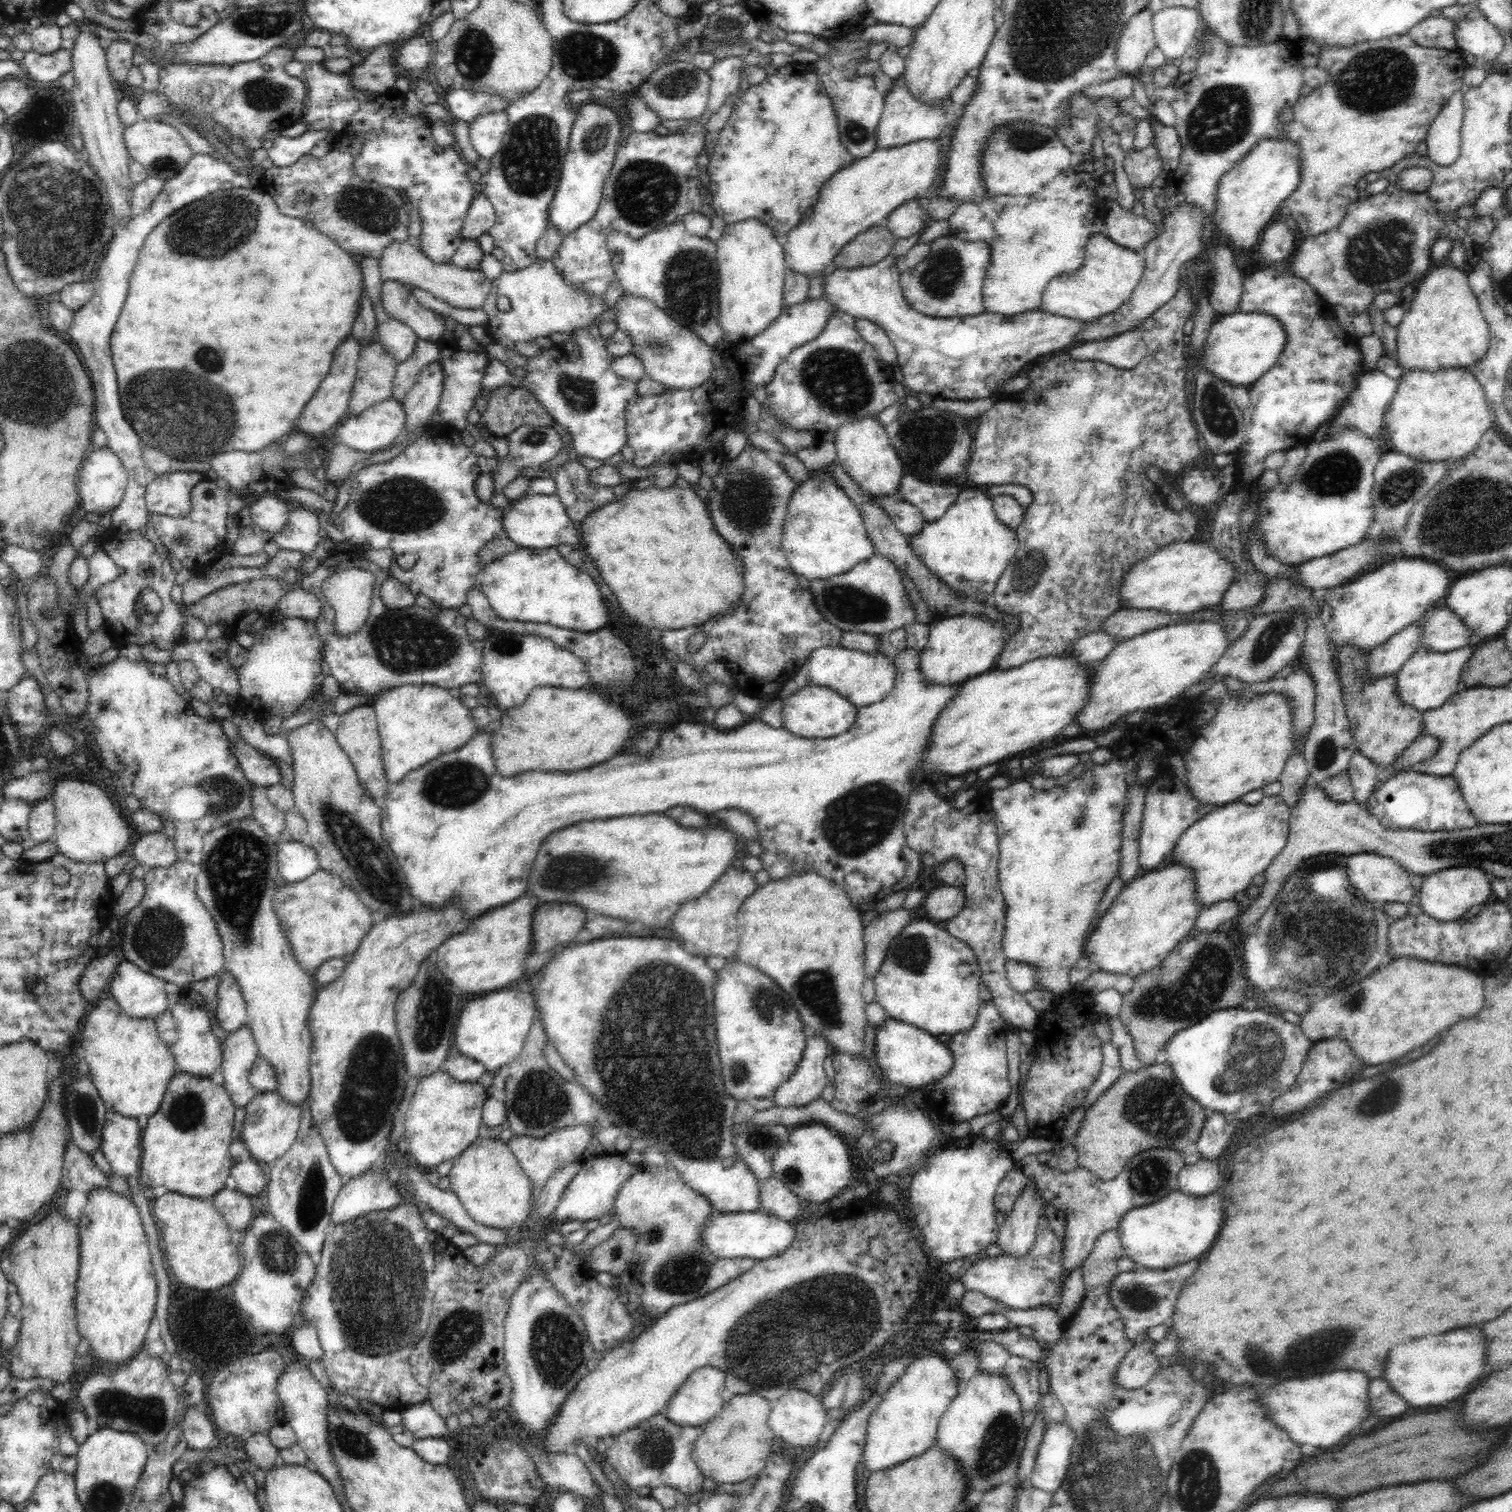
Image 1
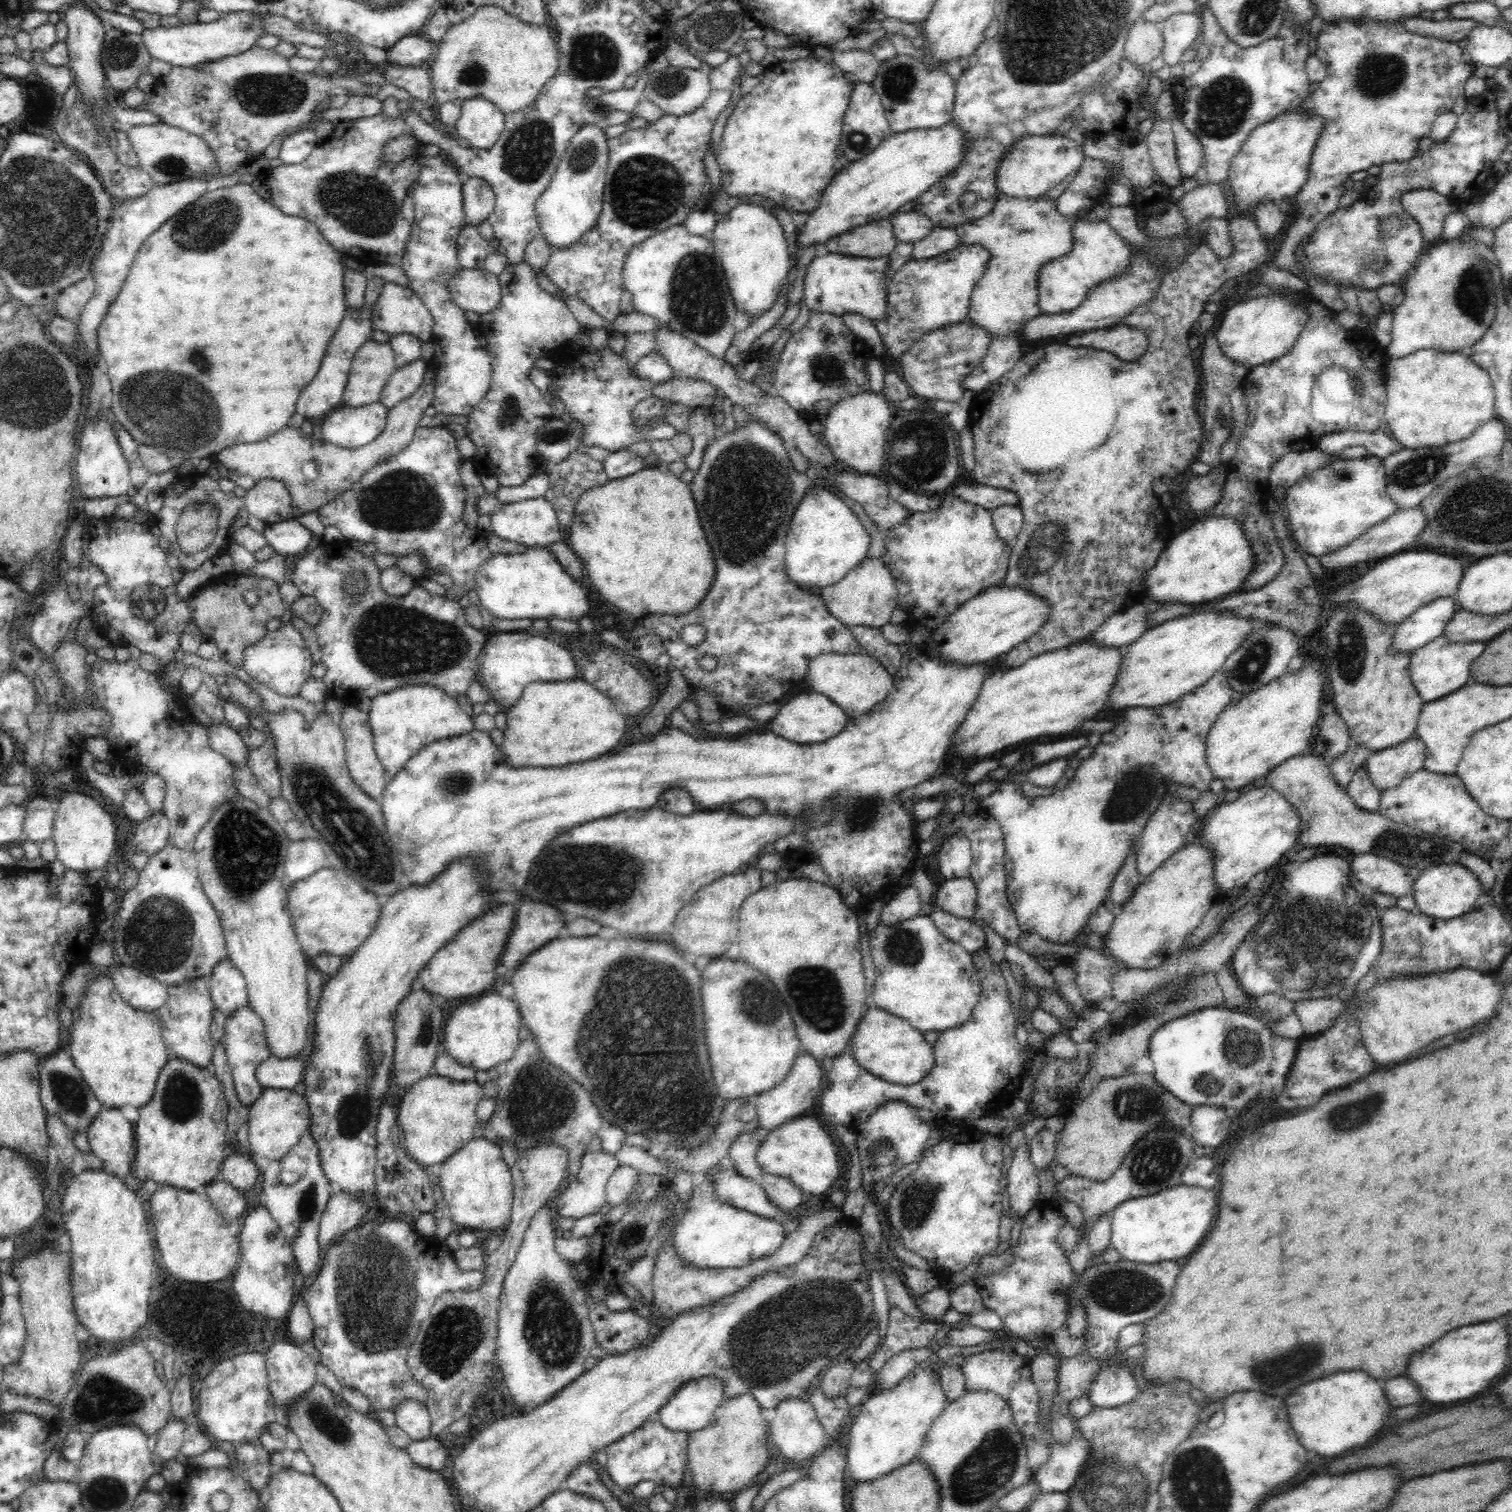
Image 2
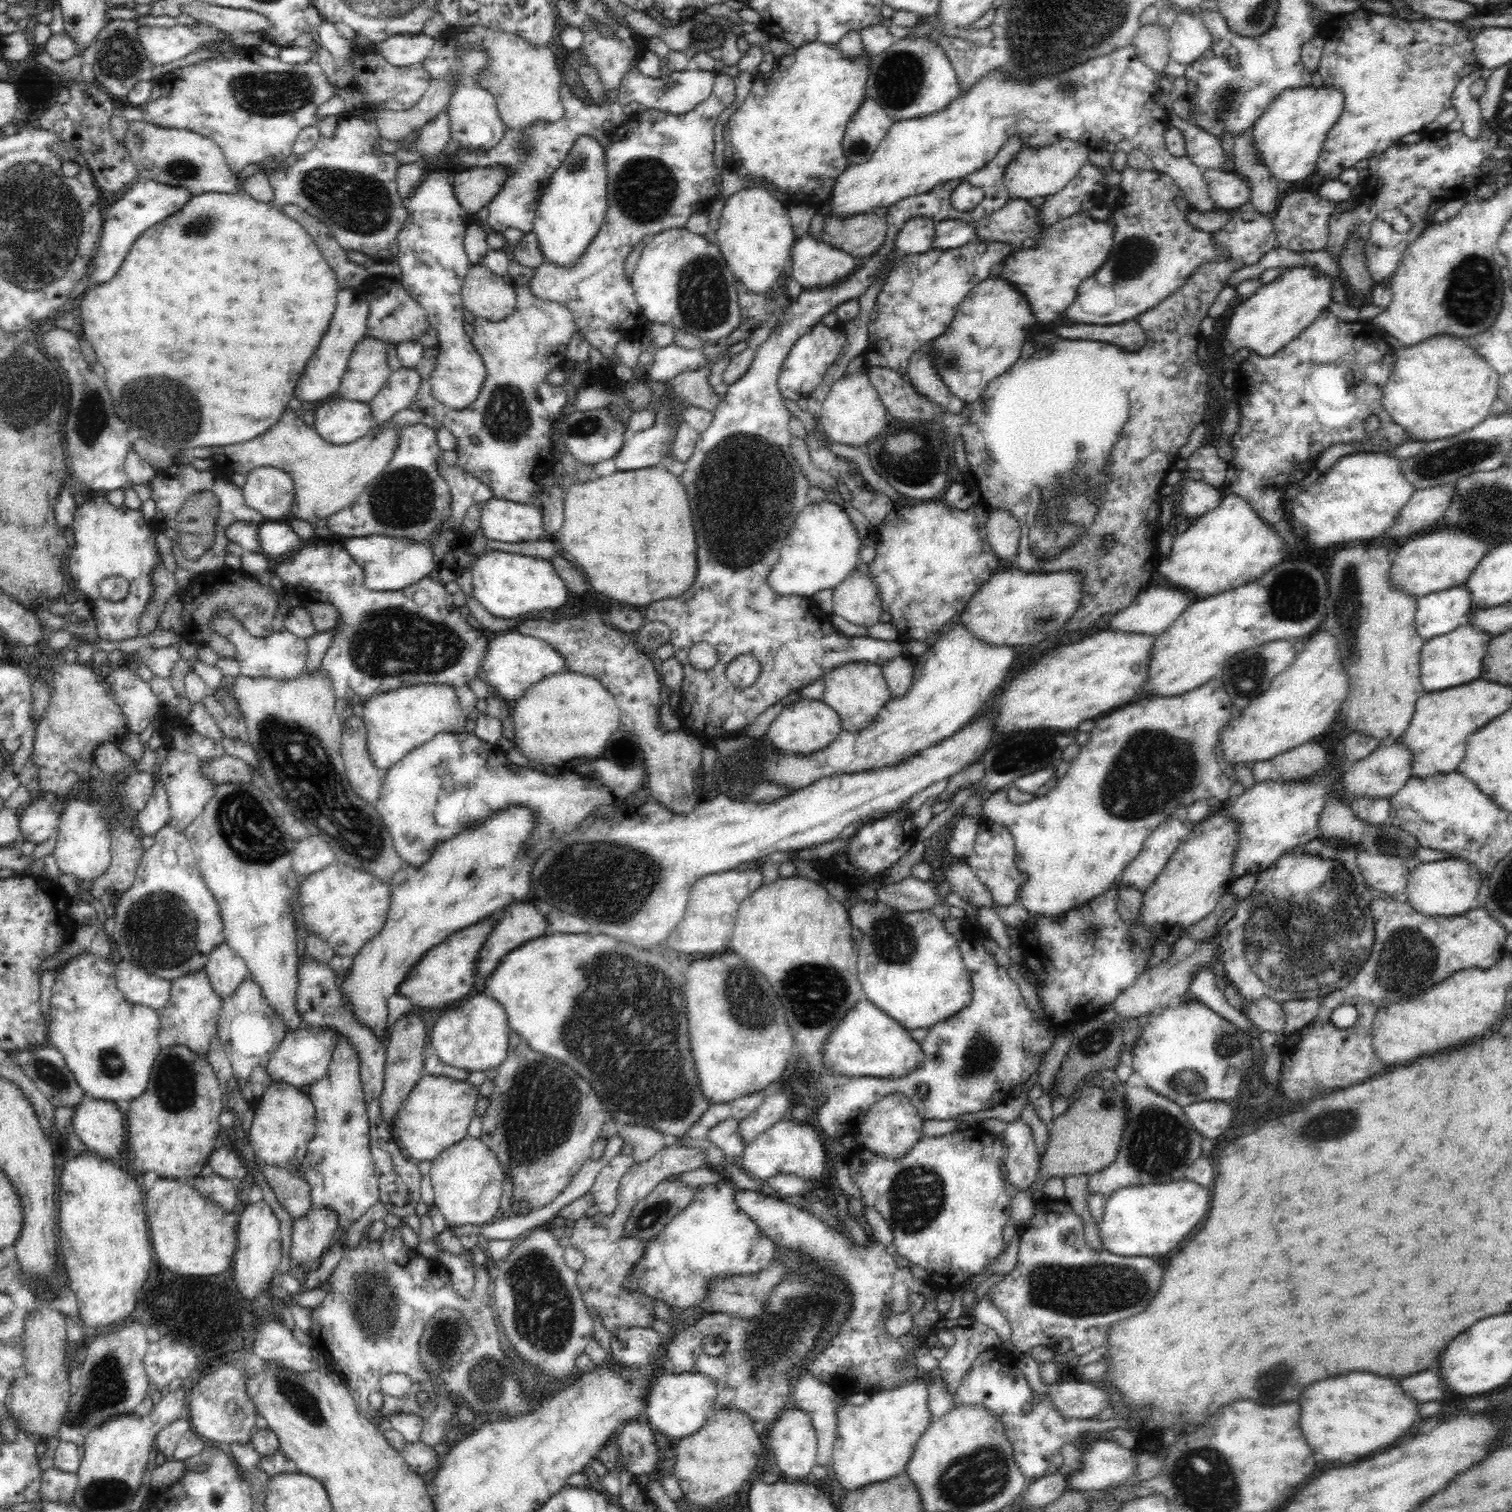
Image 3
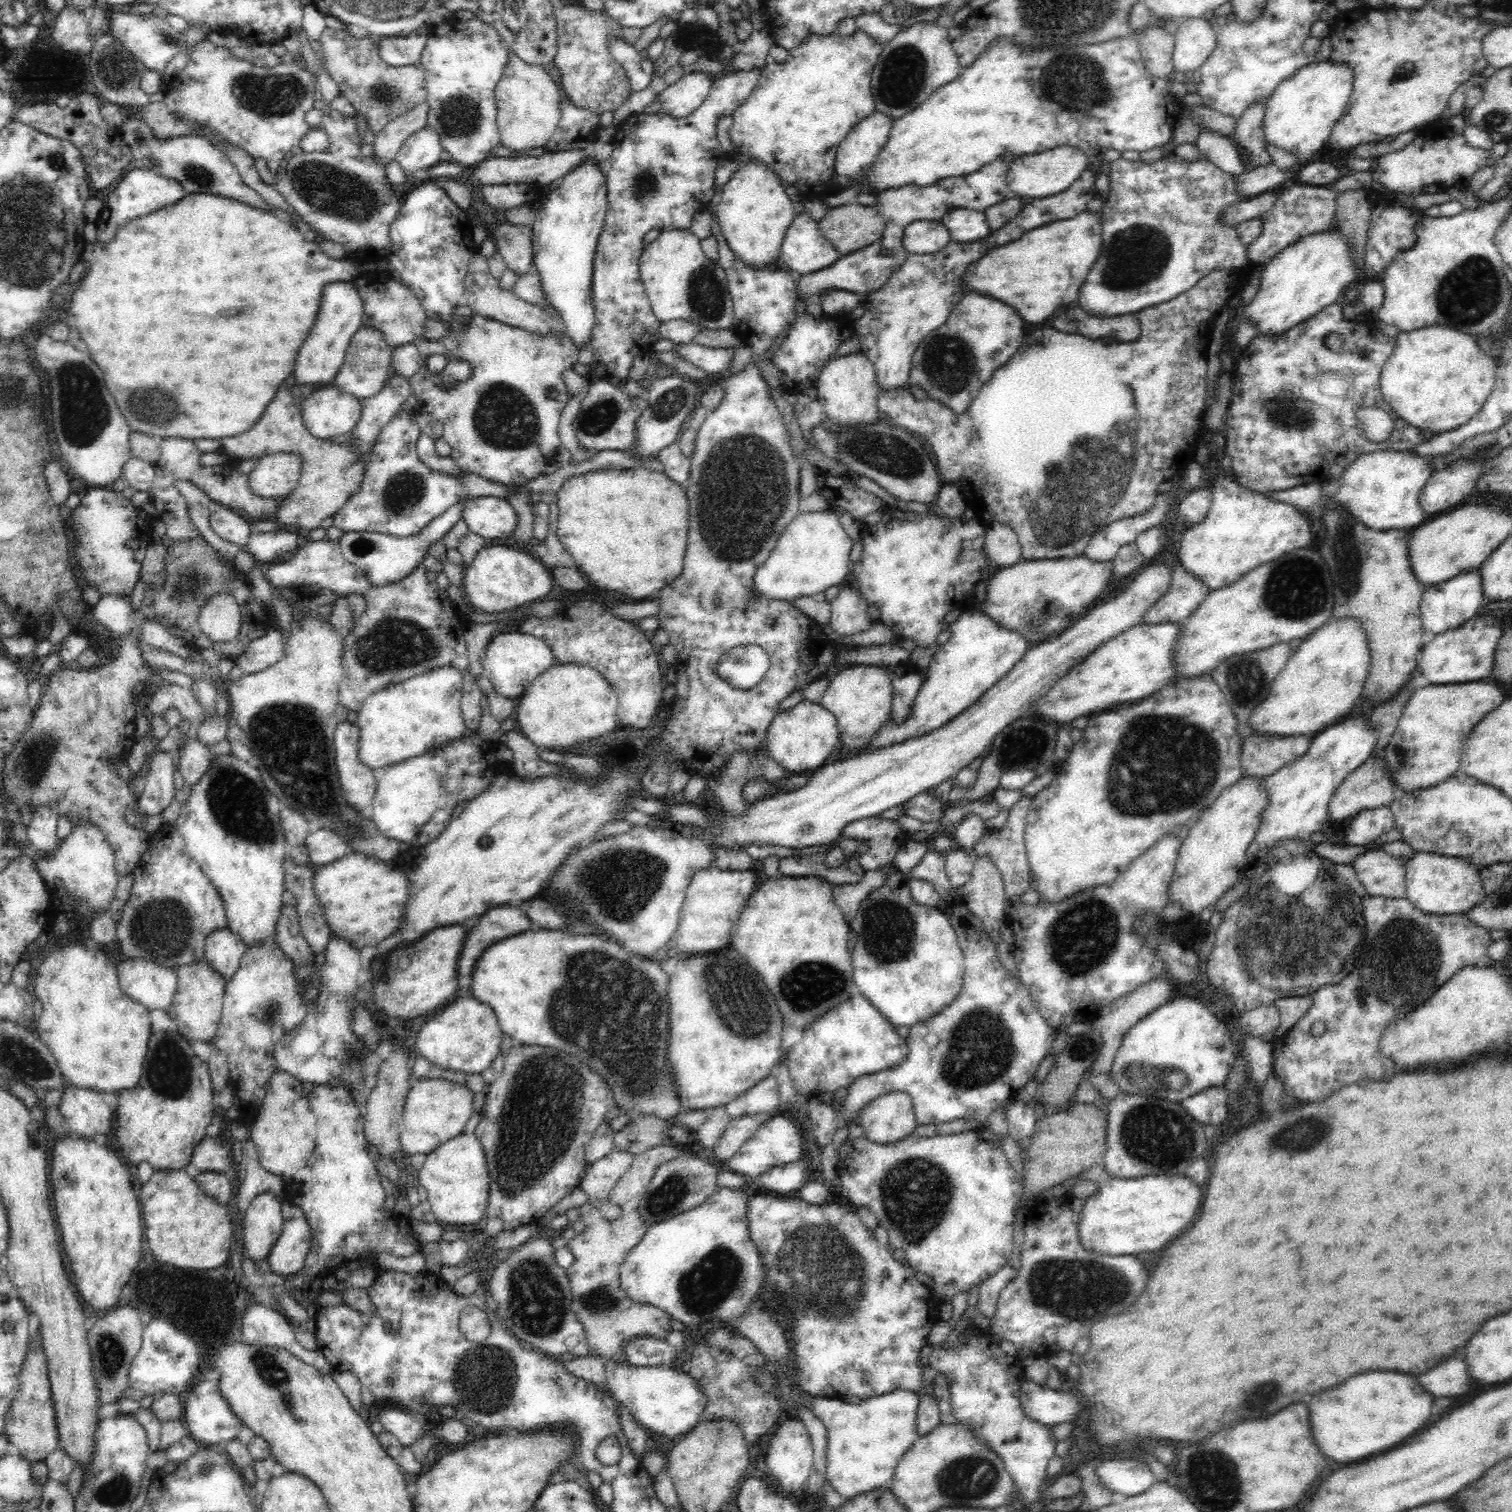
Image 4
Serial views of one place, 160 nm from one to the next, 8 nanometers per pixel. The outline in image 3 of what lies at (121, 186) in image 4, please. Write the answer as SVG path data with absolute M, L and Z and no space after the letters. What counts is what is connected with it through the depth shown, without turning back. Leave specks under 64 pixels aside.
M138 179L136 183L133 183L132 188L128 187L126 193L112 204L106 212L106 218L102 220L100 240L98 240L98 246L95 249L91 269L88 273L93 282L99 284L108 282L116 274L116 268L122 264L122 260L128 254L128 248L136 240L136 236L150 228L152 224L178 212L190 200L191 195L185 188L147 179Z

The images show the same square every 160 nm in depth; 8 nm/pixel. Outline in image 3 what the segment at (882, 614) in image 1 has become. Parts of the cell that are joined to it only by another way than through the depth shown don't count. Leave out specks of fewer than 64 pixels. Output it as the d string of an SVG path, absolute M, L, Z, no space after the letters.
M859 567L833 588L833 613L861 627L876 624L882 614L882 601L873 578Z

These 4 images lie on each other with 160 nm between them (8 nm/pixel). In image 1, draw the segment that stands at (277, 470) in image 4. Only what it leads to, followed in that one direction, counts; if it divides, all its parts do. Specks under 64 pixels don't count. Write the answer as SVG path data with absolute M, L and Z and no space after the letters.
M264 493L254 499L249 510L252 526L259 532L270 532L274 535L284 528L292 509L284 499L278 497L278 494Z

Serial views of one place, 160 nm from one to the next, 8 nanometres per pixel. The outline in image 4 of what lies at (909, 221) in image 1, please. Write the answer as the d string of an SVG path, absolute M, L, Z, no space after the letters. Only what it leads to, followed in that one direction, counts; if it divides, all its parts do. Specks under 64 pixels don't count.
M915 220L902 234L902 248L915 255L944 250L951 241L950 231L941 221Z

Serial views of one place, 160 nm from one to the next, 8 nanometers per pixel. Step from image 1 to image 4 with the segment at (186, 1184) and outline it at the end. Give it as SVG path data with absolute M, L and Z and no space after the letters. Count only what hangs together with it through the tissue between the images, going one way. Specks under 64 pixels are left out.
M151 1030L146 1046L144 1070L134 1088L116 1092L116 1139L121 1146L122 1156L133 1169L142 1160L150 1163L153 1169L175 1169L188 1164L193 1148L205 1138L205 1129L210 1124L212 1107L212 1081L207 1062L202 1062L194 1053L188 1039L177 1030L168 1032Z

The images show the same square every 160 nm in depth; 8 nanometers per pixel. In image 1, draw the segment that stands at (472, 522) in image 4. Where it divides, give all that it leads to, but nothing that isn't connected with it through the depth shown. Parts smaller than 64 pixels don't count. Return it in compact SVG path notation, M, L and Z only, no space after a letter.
M532 491L530 495L517 500L503 512L505 536L521 548L553 548L560 544L579 547L581 534L577 526L576 522L568 519L562 501L556 495L540 494Z

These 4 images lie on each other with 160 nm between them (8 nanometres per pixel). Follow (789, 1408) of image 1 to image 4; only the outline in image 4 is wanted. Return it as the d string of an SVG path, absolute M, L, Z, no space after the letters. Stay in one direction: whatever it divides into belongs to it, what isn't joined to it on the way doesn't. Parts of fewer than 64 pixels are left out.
M789 1418L789 1420L784 1419L782 1421L782 1426L778 1428L771 1440L770 1450L768 1450L768 1456L766 1456L766 1464L768 1464L766 1466L768 1474L778 1480L784 1494L800 1494L802 1485L807 1482L810 1473L812 1473L813 1465L812 1443L808 1429L802 1420L795 1420L795 1418L791 1420Z

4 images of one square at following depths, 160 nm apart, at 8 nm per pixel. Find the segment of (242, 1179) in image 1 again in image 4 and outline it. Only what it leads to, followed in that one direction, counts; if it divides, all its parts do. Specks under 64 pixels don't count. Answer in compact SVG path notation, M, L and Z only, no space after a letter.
M205 1136L193 1148L192 1156L184 1169L192 1178L195 1178L199 1172L228 1172L232 1164L229 1146L217 1137Z

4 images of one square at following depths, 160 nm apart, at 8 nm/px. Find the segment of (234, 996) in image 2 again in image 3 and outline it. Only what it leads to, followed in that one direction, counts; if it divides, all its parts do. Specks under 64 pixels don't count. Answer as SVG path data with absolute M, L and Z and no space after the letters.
M227 942L216 944L211 949L204 969L209 976L212 989L223 1000L229 998L236 988L239 988L240 982L249 972L245 960L238 956Z

